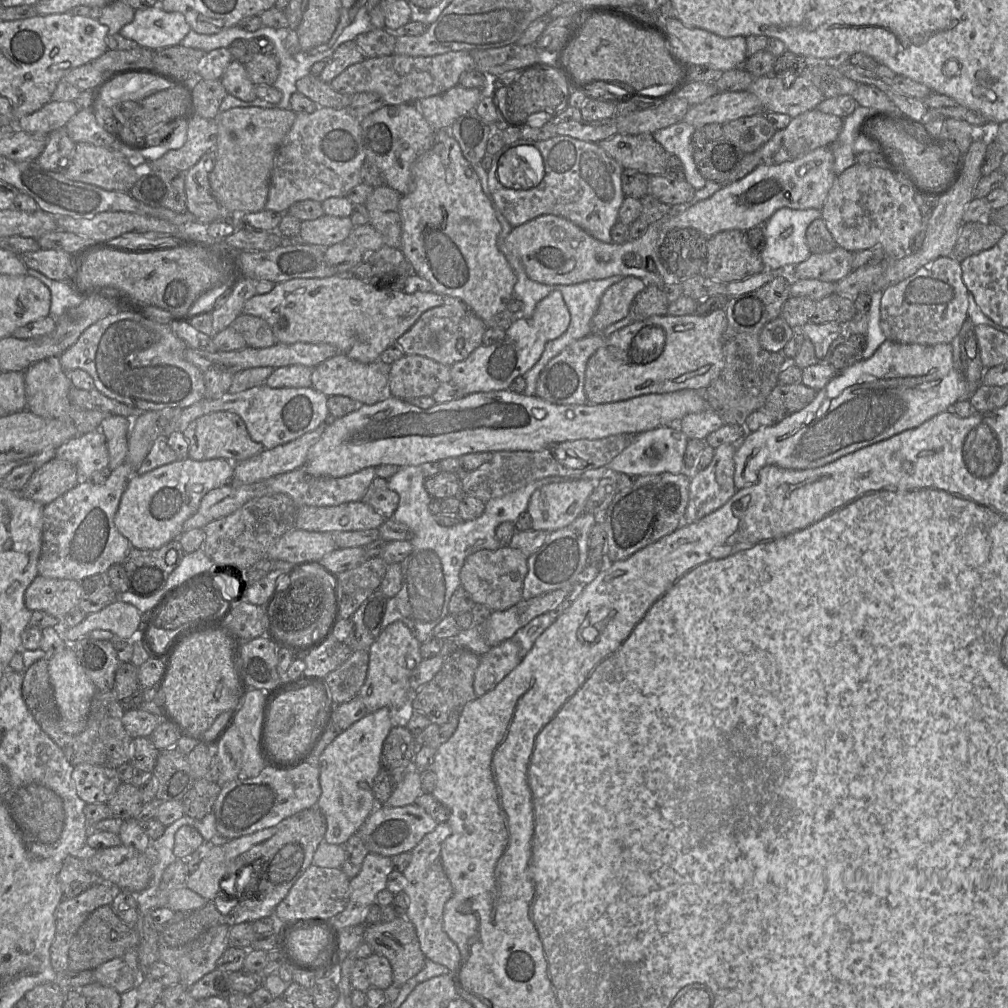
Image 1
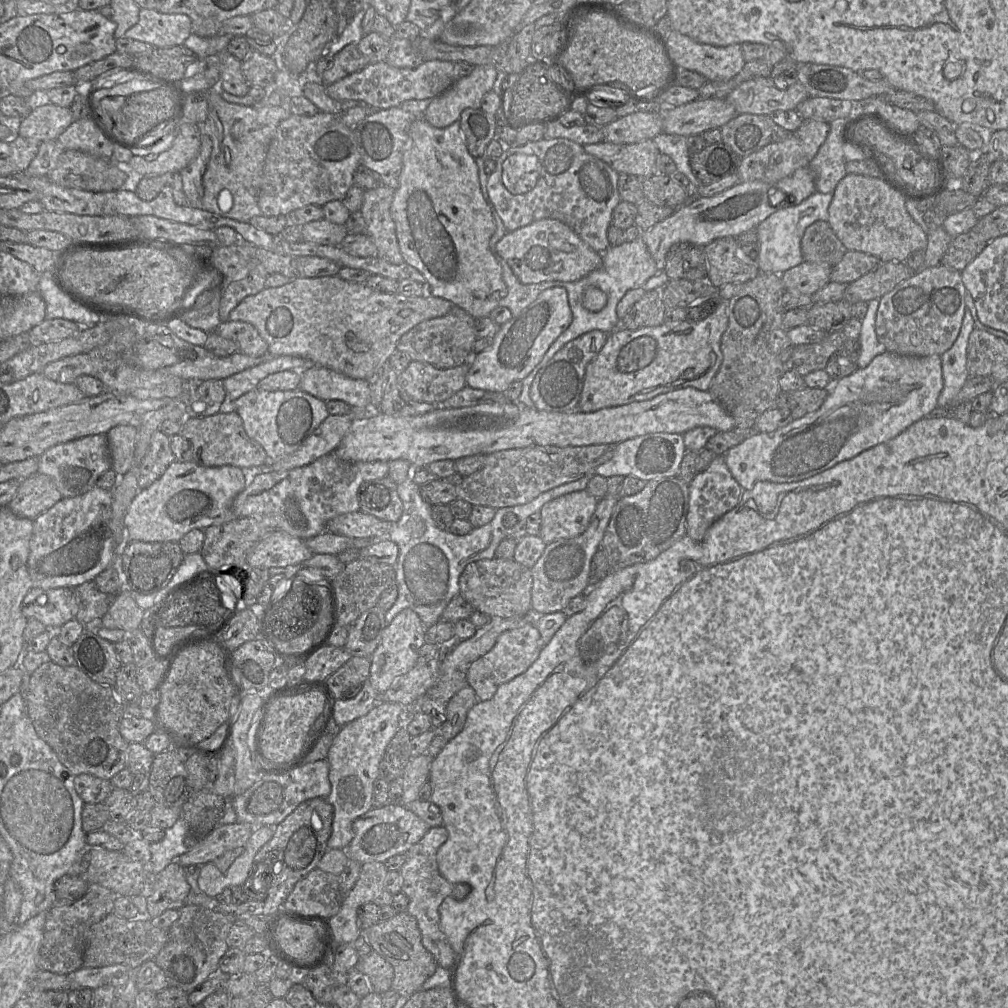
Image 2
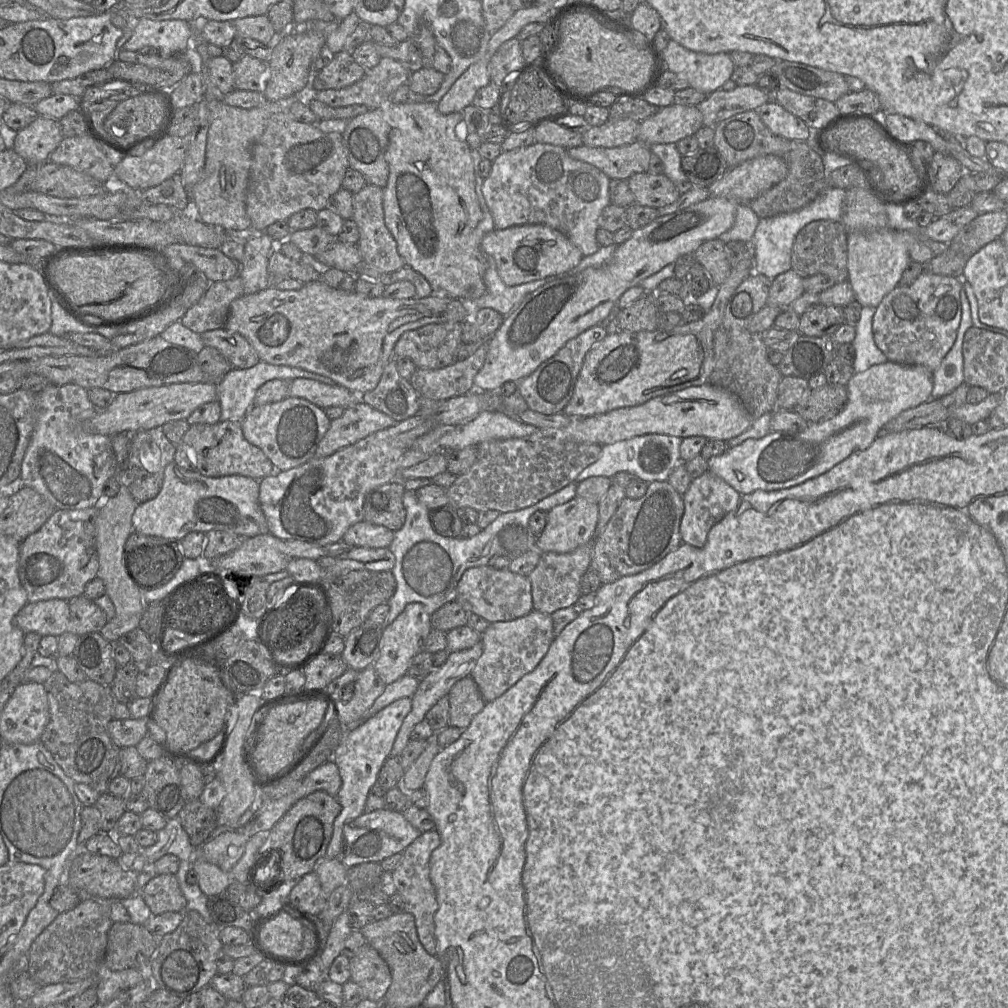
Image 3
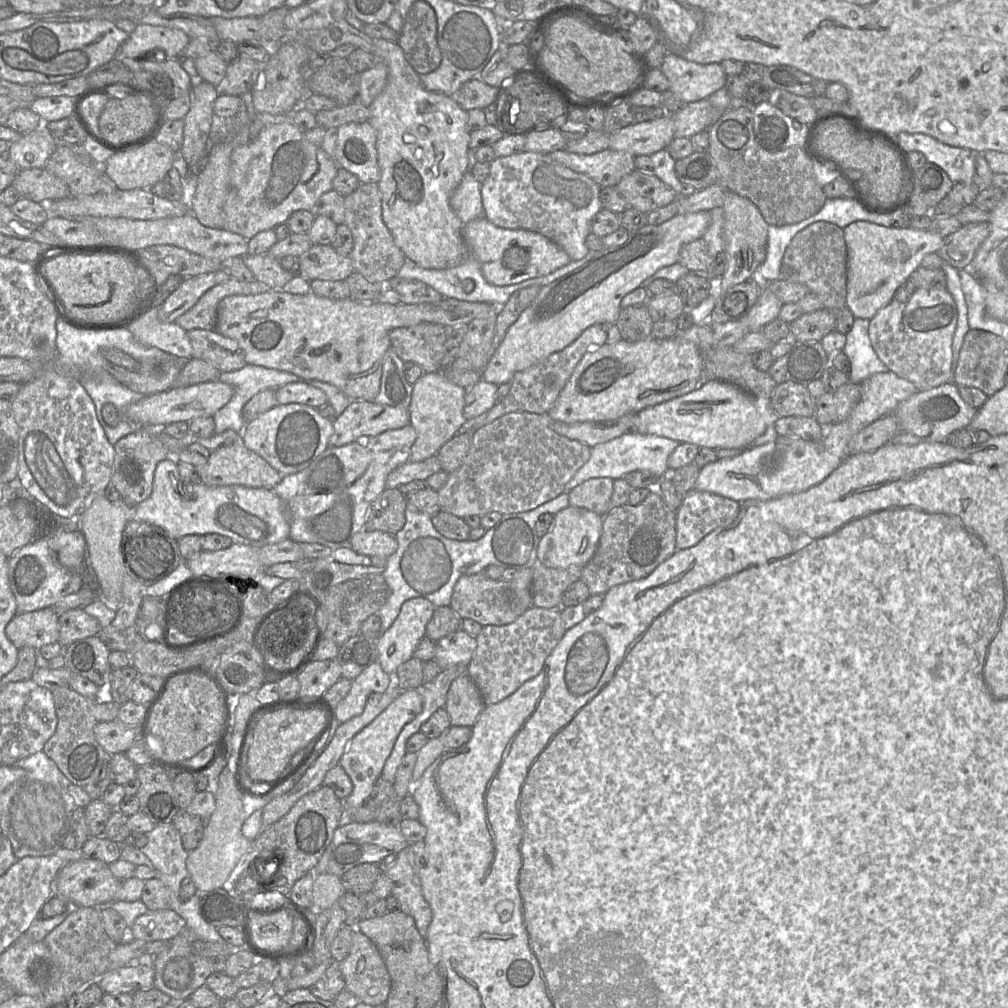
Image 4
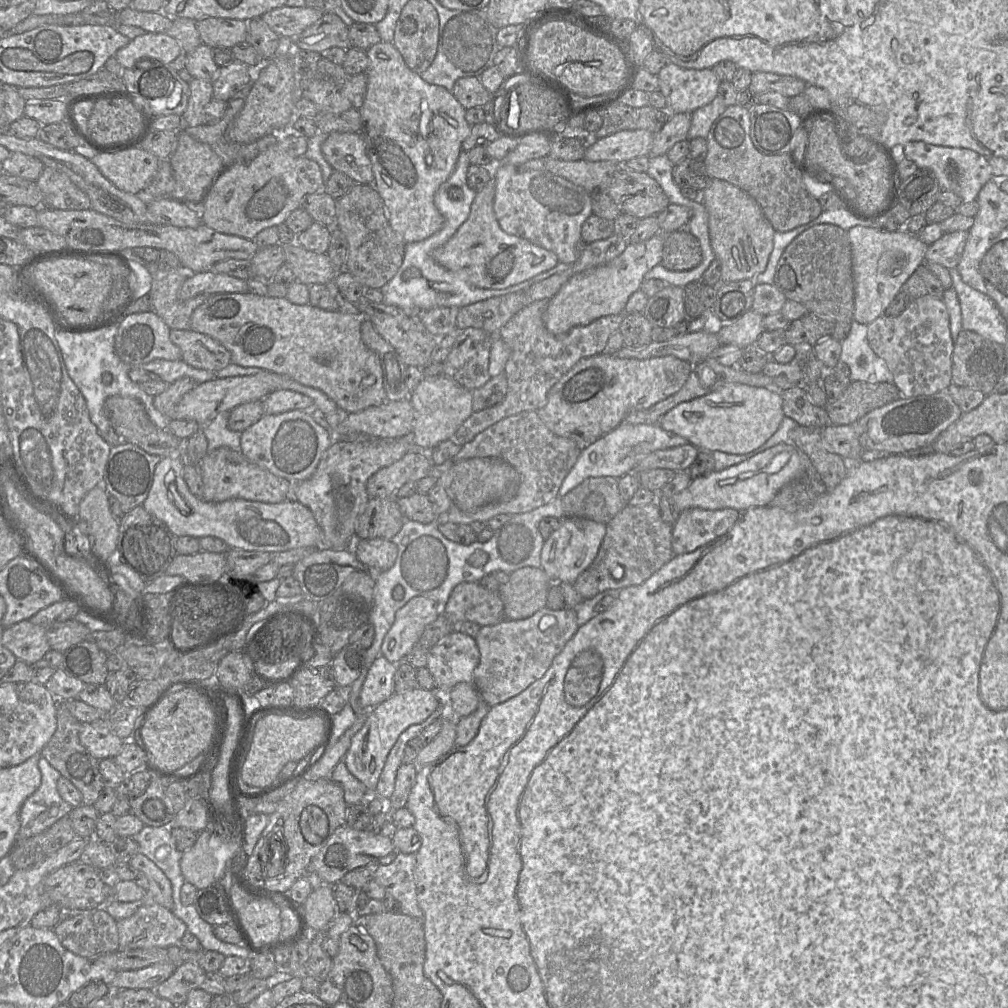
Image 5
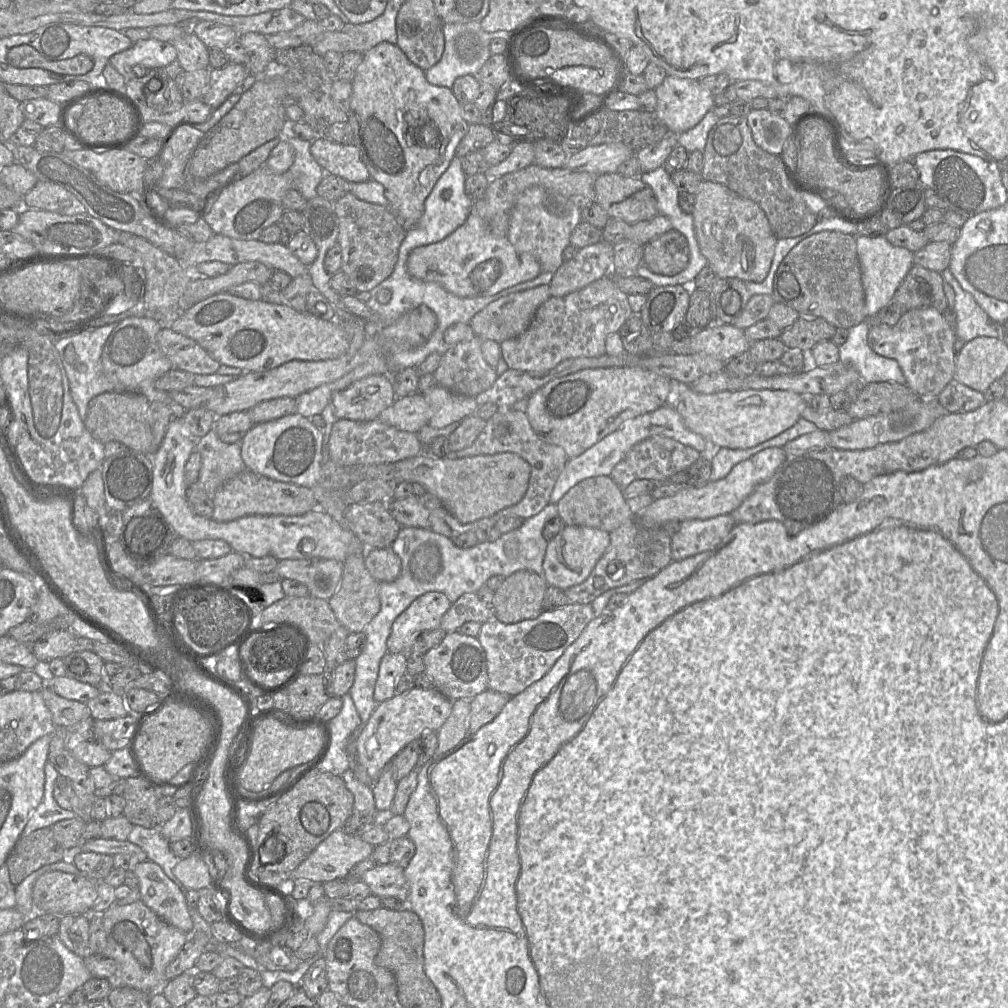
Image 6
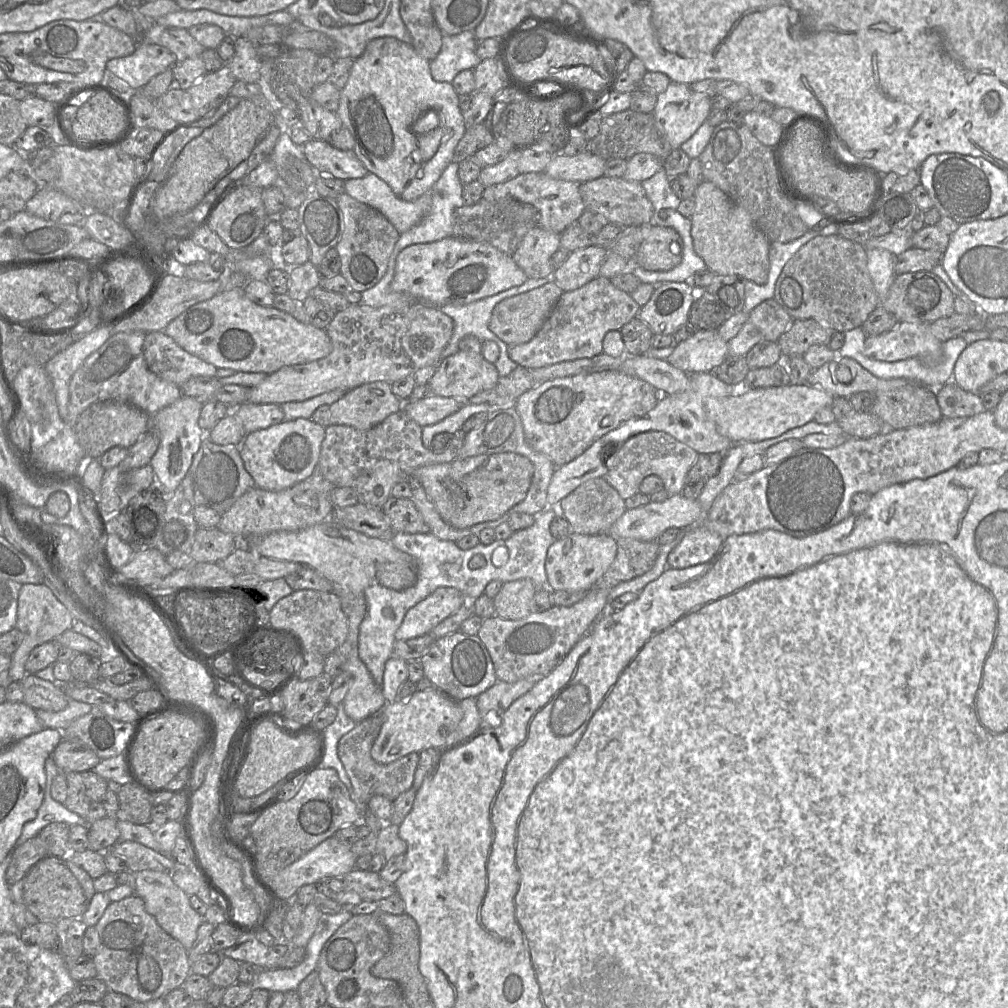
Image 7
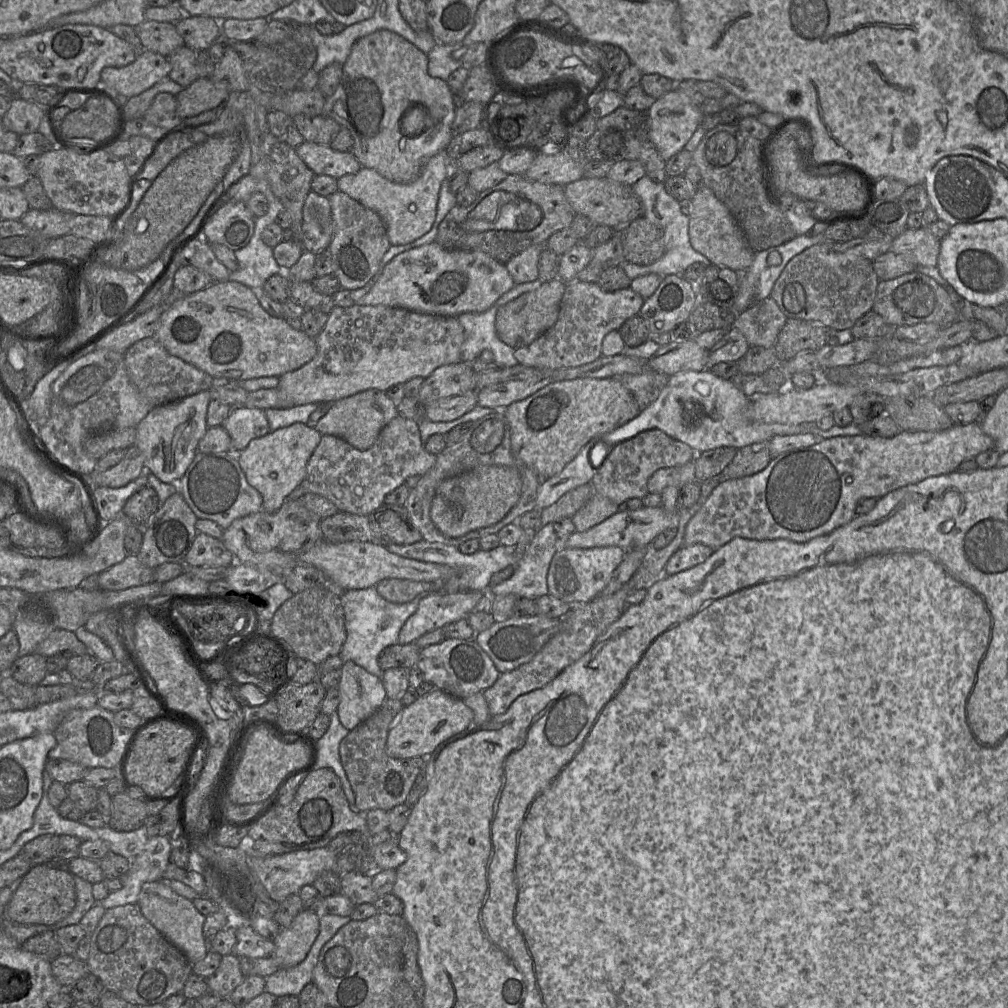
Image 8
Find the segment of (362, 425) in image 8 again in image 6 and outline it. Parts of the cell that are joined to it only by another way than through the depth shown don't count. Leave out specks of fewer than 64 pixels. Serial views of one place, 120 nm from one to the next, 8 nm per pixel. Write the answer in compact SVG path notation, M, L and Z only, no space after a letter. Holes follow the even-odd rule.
M371 375L333 394L331 405L338 419L373 421L396 400L390 376Z

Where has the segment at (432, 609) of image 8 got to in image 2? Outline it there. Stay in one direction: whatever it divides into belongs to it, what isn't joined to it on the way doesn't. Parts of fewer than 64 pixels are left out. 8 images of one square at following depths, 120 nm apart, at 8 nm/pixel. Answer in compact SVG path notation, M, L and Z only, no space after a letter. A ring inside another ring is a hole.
M411 609L400 612L385 627L382 639L370 659L368 682L382 695L400 676L409 672L416 664L419 649L426 643L426 628L419 616Z

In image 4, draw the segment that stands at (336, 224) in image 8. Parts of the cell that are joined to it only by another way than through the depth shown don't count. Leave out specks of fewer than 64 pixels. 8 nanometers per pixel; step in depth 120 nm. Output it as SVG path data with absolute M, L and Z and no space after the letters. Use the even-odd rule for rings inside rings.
M361 184L352 194L345 197L345 222L350 229L354 247L350 254L354 271L374 284L386 285L396 277L406 257L395 245L393 237L382 218L382 201L378 184Z

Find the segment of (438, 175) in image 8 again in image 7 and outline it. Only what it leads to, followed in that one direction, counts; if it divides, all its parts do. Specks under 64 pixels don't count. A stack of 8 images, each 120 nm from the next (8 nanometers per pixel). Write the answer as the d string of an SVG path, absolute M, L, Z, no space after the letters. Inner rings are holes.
M370 172L362 178L345 180L344 187L349 196L382 213L400 234L417 225L427 215L432 203L431 189L414 201L406 201Z

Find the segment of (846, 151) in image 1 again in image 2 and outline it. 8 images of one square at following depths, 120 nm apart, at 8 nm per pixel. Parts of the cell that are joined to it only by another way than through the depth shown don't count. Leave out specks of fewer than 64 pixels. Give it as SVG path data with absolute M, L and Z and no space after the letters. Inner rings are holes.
M839 118L830 125L825 142L809 163L816 191L833 192L839 181L847 174L841 131L847 118Z

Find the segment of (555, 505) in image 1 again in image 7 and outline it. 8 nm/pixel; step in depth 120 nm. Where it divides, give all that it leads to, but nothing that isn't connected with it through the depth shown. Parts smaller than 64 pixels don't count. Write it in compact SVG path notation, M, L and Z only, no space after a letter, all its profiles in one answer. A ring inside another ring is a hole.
M571 534L556 540L548 549L546 574L551 591L588 592L601 579L616 558L617 541L608 534Z

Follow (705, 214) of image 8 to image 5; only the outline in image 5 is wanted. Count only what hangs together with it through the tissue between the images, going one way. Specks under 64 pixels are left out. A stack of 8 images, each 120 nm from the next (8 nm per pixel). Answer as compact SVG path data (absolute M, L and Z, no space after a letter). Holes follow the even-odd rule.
M711 179L700 200L708 213L710 244L721 264L721 282L753 279L768 264L774 246L775 230L756 200L740 188L719 179Z

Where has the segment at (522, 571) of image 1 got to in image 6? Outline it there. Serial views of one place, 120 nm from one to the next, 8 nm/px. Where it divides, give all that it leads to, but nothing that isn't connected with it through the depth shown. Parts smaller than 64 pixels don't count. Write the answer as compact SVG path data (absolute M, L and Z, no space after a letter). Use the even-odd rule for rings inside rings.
M465 593L451 603L442 616L440 627L450 633L457 631L466 622L482 624L493 618L492 605L482 602L476 593Z

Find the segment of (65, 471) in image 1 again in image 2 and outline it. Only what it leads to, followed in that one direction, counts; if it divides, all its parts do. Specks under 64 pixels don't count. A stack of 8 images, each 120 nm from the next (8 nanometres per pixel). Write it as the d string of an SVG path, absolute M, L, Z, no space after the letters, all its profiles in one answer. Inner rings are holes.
M36 472L21 481L16 495L7 507L17 517L34 521L61 499L62 495L52 480Z

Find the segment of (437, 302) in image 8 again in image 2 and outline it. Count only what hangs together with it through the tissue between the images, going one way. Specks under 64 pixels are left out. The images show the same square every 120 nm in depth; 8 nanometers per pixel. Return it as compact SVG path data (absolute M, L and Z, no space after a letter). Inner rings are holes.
M550 218L507 232L495 249L523 284L544 281L573 282L599 269L603 264L602 253L593 250L568 225Z

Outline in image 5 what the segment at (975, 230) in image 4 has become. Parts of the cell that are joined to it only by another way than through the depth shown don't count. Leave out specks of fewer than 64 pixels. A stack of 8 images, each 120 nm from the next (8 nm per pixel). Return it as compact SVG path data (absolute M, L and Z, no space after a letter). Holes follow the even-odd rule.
M955 231L944 234L928 246L924 263L936 263L947 269L956 268L962 257L968 237L969 231Z

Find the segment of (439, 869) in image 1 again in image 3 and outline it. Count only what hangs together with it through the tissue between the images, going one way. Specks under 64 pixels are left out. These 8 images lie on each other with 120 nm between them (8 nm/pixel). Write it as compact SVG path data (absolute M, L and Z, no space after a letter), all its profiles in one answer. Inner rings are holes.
M433 829L424 833L412 842L403 852L402 861L392 871L397 892L405 903L405 912L411 913L415 918L419 939L431 955L437 955L437 940L435 935L435 914L438 910L436 891L430 878L429 862L432 852L441 844L439 833Z

